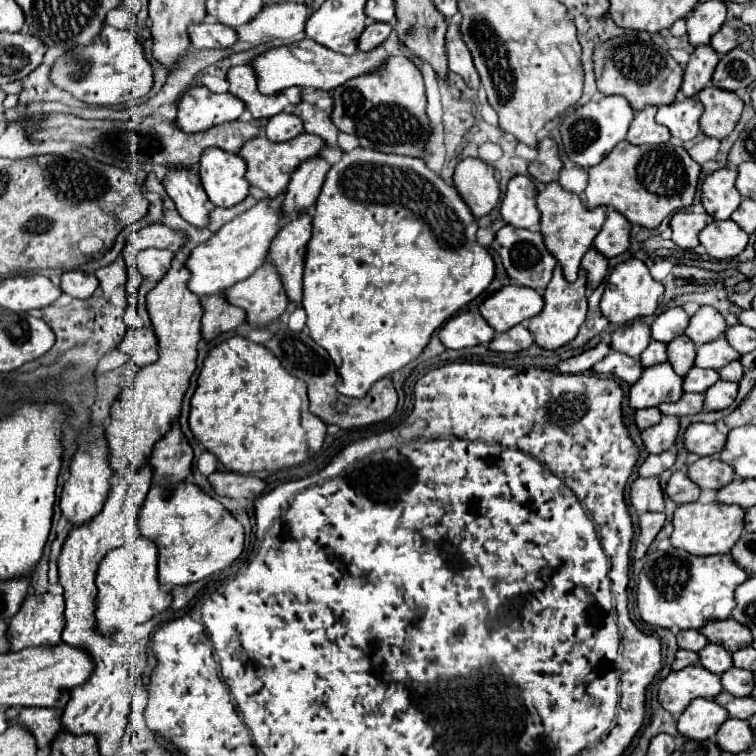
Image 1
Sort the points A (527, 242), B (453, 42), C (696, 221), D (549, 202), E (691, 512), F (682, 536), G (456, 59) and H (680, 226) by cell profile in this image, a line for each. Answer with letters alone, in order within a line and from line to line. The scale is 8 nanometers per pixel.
A
B G
C H
D
E F

